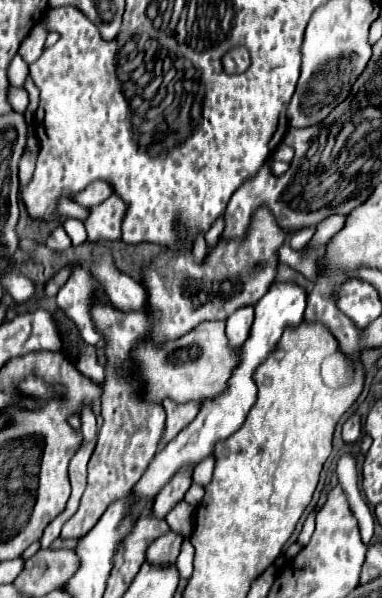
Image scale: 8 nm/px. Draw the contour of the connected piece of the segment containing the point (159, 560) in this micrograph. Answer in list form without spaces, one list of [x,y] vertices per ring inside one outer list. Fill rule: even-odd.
[[[167,532],[159,536],[149,548],[147,548],[147,562],[149,564],[173,564],[179,556],[179,548],[183,542],[183,534],[179,532]]]

